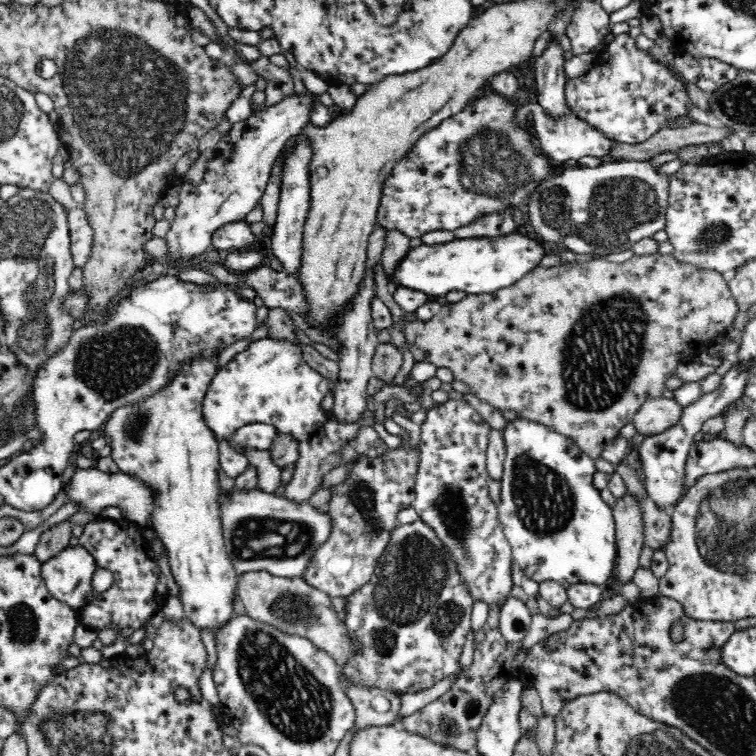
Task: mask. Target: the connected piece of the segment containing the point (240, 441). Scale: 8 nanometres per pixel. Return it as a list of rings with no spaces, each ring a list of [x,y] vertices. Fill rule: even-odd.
[[[253,422],[241,426],[230,438],[232,447],[242,451],[242,455],[249,449],[269,450],[274,437],[278,434],[277,428],[271,424]]]

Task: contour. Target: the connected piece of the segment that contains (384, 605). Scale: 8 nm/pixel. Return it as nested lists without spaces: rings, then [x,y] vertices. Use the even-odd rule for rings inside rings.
[[[416,520],[416,524],[394,527],[370,582],[345,599],[346,628],[361,646],[361,652],[345,666],[344,673],[349,679],[363,686],[381,687],[403,695],[426,690],[458,670],[462,648],[471,628],[473,595],[469,593],[460,568],[432,526]]]

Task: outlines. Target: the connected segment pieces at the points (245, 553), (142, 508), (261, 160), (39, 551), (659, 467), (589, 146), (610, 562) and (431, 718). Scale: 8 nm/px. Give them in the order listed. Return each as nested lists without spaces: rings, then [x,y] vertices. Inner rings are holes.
[[[234,487],[229,496],[222,493],[220,506],[222,534],[237,576],[266,570],[270,574],[286,578],[301,577],[305,574],[306,567],[312,561],[318,546],[328,541],[333,526],[333,516],[330,516],[329,512],[315,510],[308,501],[294,502],[293,499],[275,493],[262,492],[258,487],[248,491]]]
[[[95,466],[91,469],[82,469],[77,467],[74,476],[70,481],[70,492],[68,500],[80,502],[86,512],[94,512],[94,515],[100,514],[102,508],[116,506],[122,511],[124,519],[130,519],[137,524],[147,525],[148,520],[154,513],[154,491],[144,483],[144,481],[130,476],[130,474],[118,471],[115,473],[105,473],[98,470]]]
[[[310,92],[307,95],[290,94],[278,104],[264,106],[245,120],[234,123],[229,132],[220,139],[214,148],[207,148],[199,154],[188,171],[181,177],[179,203],[175,208],[175,219],[170,223],[168,236],[165,237],[170,254],[176,262],[180,262],[180,260],[184,262],[190,258],[195,259],[196,256],[213,250],[214,232],[220,226],[229,222],[244,221],[245,216],[254,210],[254,207],[260,203],[260,198],[262,198],[266,184],[268,184],[272,164],[284,148],[288,138],[300,134],[303,124],[309,122],[309,112],[316,99],[319,100],[319,95]]]
[[[66,520],[44,530],[33,552],[34,557],[41,563],[49,561],[52,557],[66,549],[72,535],[73,523]]]
[[[732,364],[731,370],[723,377],[722,384],[714,392],[703,394],[696,402],[683,408],[680,420],[667,431],[660,434],[647,435],[639,446],[639,456],[644,474],[644,486],[648,496],[659,511],[671,512],[673,506],[682,498],[686,488],[684,486],[685,464],[690,447],[694,443],[694,436],[702,430],[702,424],[710,418],[722,415],[722,410],[736,402],[742,396],[748,384],[750,374],[755,365]]]
[[[530,98],[525,108],[527,112],[531,113],[533,118],[533,129],[538,135],[539,145],[541,150],[550,160],[564,163],[566,160],[580,160],[584,156],[594,156],[594,158],[608,155],[612,150],[614,141],[608,139],[604,133],[590,125],[590,123],[583,121],[573,113],[564,114],[562,118],[553,118],[549,114],[545,114],[543,108],[533,99]]]
[[[518,416],[503,428],[505,461],[501,476],[499,522],[512,549],[513,562],[536,582],[556,581],[564,588],[578,583],[600,585],[607,590],[616,568],[617,543],[613,510],[594,486],[594,458],[582,452],[567,436],[552,427]]]
[[[485,627],[484,639],[475,646],[472,664],[446,693],[402,719],[401,728],[411,734],[450,746],[462,752],[473,752],[477,746],[477,732],[492,704],[493,696],[511,680],[510,670],[514,655],[519,650],[517,643],[508,642],[498,628]]]

